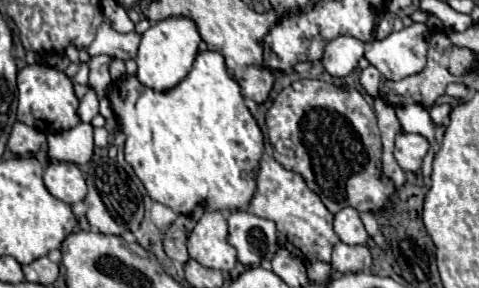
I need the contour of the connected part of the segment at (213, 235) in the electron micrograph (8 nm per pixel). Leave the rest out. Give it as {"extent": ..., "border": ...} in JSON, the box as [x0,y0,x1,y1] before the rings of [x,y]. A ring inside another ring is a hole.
{"extent":[188,211,236,271],"border":[[[204,211],[188,237],[188,253],[202,267],[232,271],[236,265],[236,247],[228,243],[228,223],[218,211]]]}

